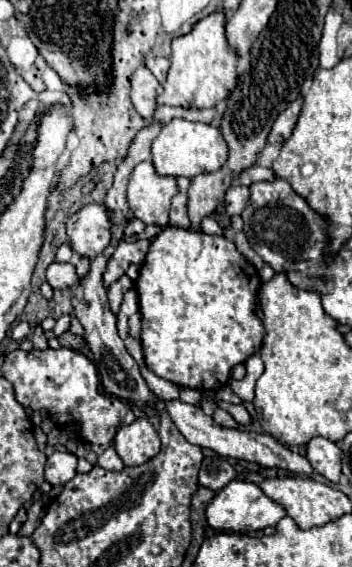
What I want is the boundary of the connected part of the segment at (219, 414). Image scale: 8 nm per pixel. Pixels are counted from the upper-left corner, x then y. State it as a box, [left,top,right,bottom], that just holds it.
[212,407,238,429]

